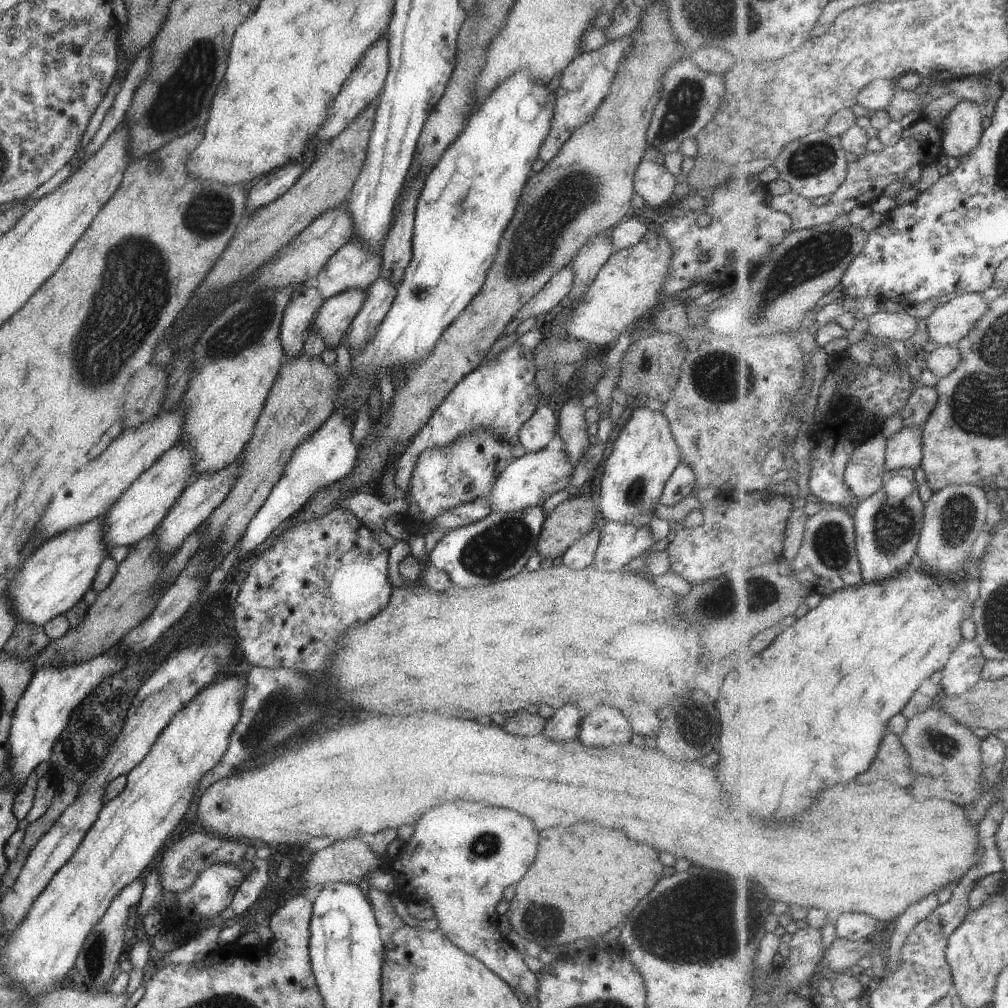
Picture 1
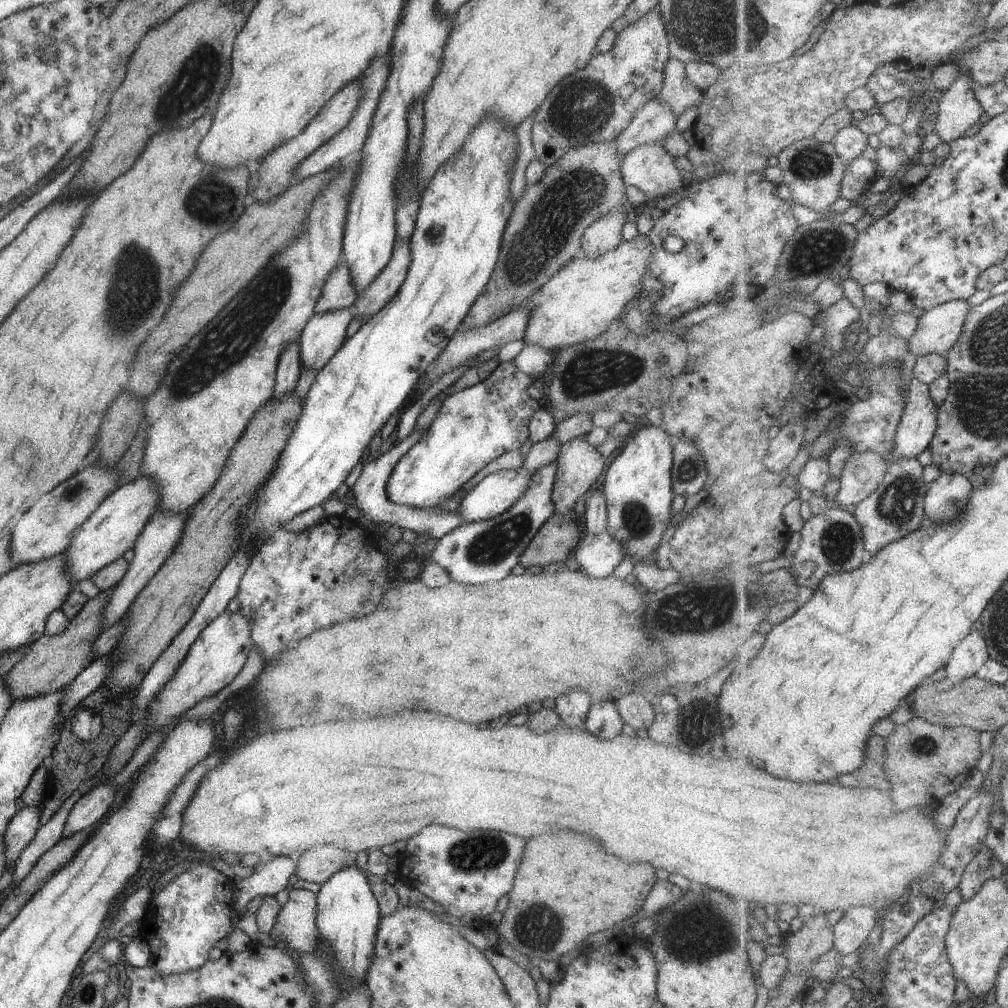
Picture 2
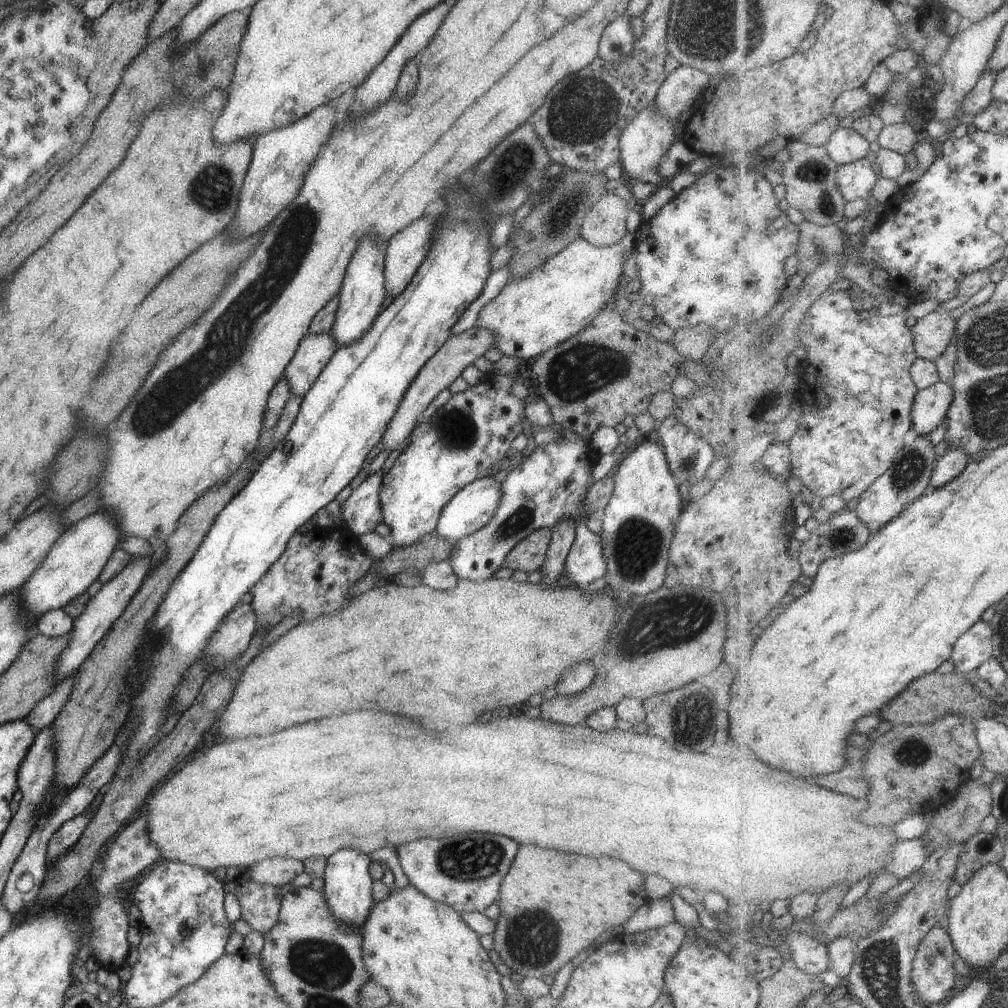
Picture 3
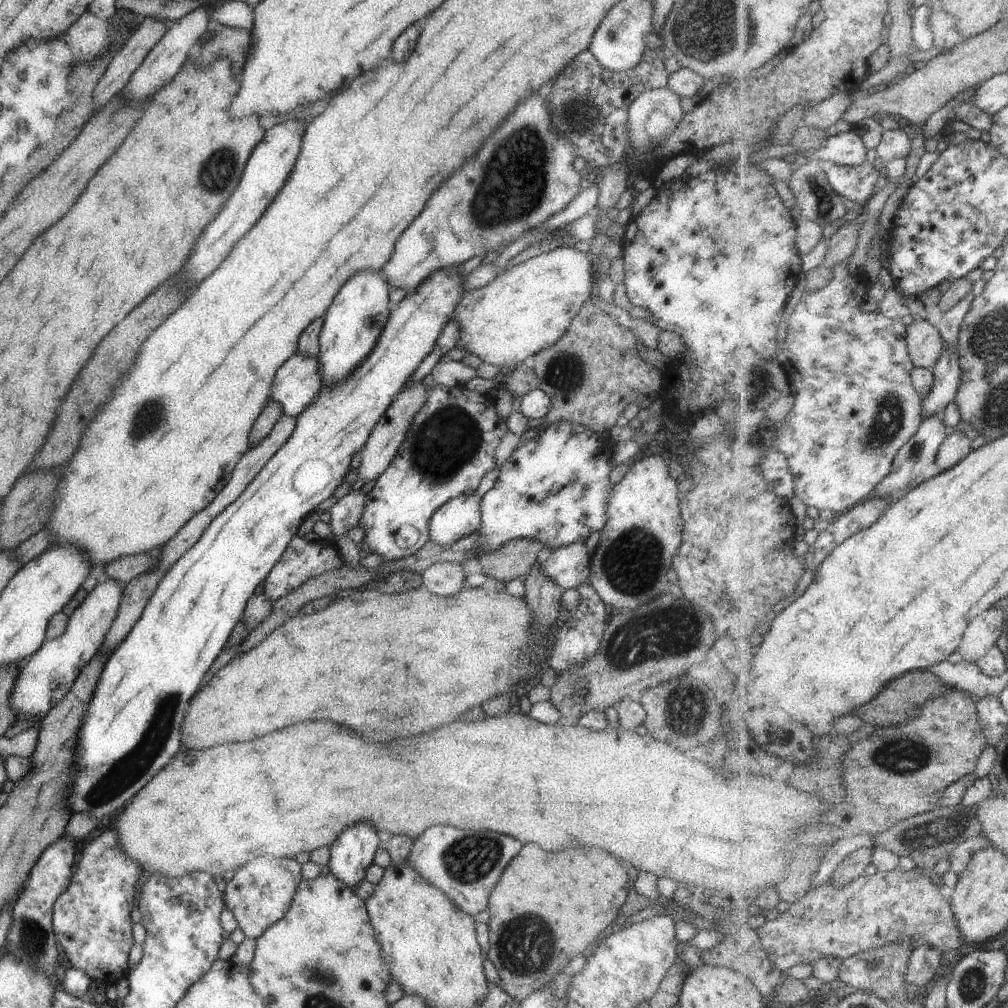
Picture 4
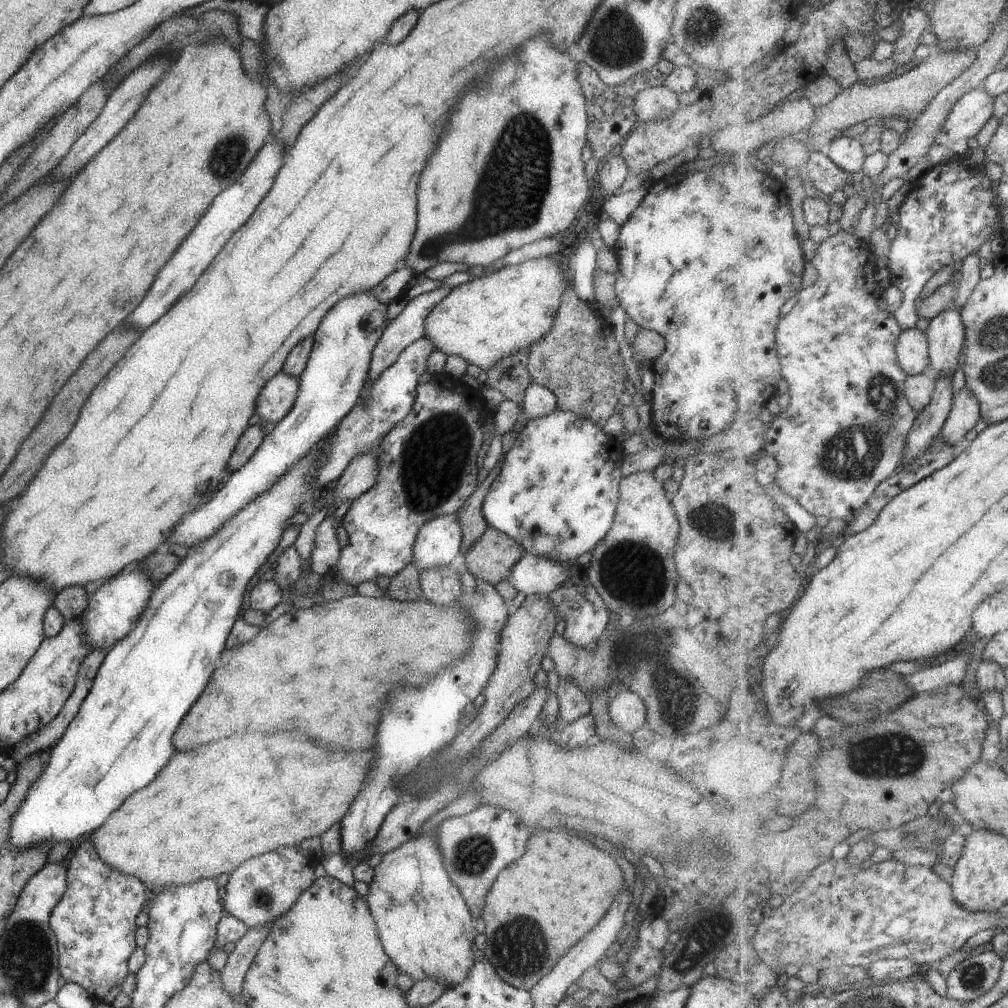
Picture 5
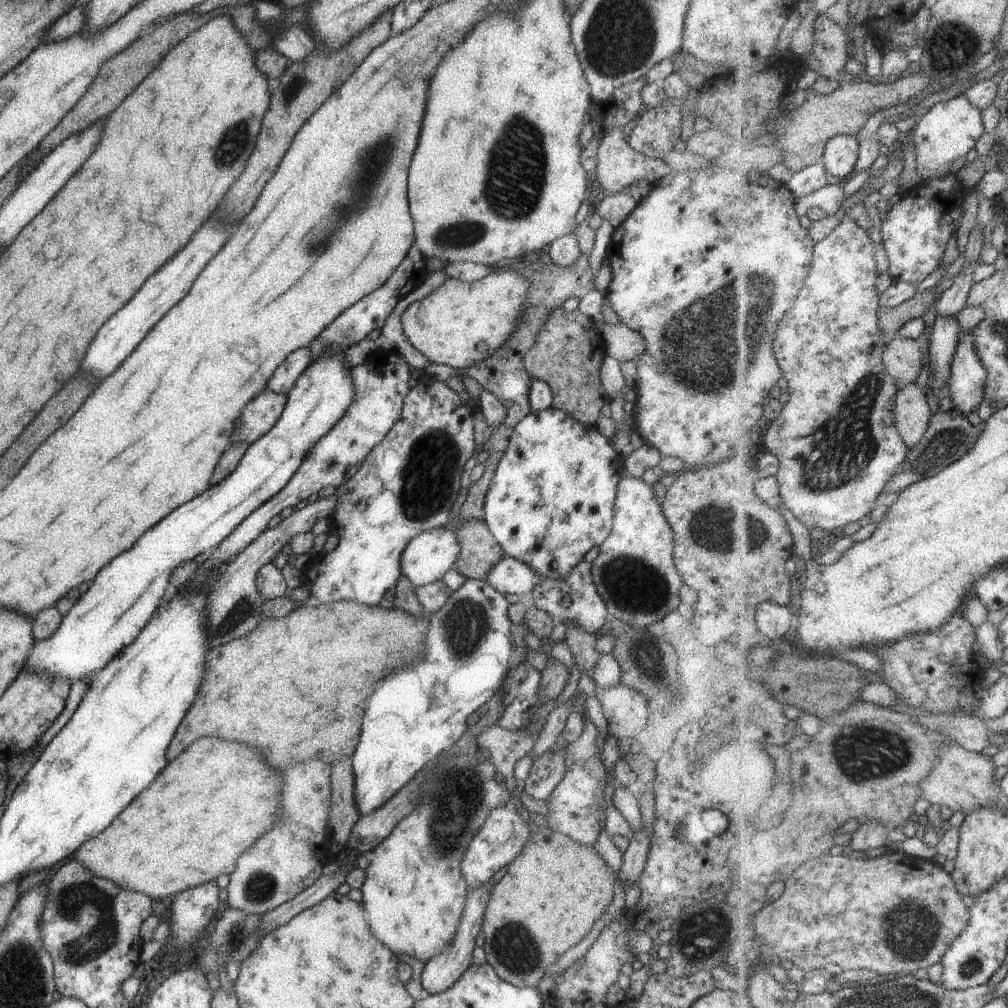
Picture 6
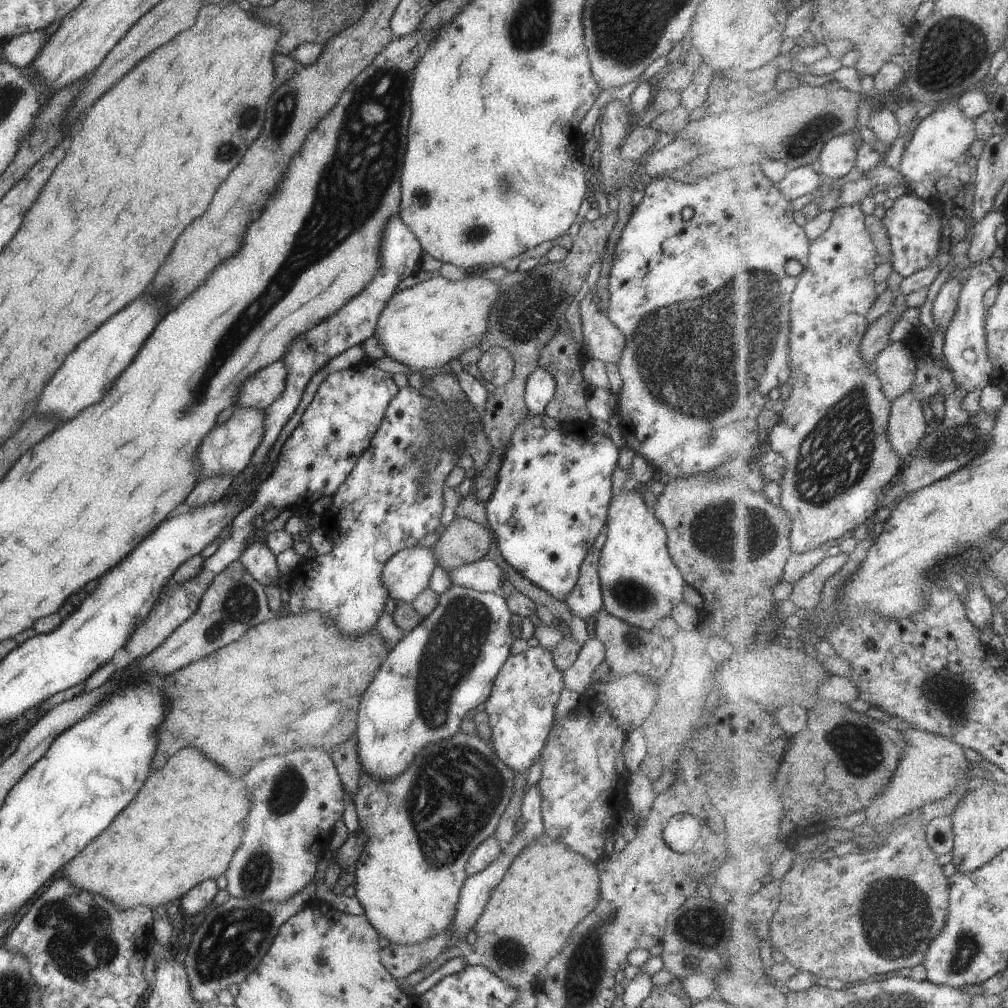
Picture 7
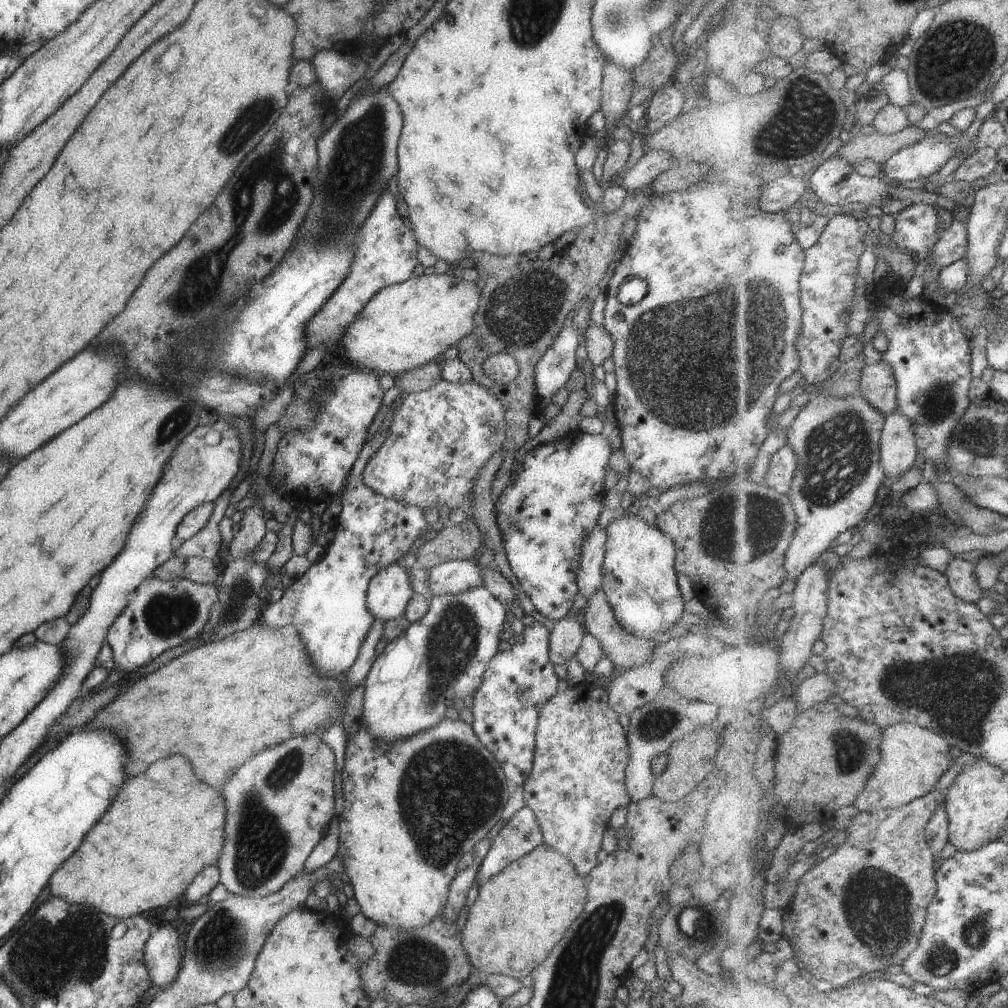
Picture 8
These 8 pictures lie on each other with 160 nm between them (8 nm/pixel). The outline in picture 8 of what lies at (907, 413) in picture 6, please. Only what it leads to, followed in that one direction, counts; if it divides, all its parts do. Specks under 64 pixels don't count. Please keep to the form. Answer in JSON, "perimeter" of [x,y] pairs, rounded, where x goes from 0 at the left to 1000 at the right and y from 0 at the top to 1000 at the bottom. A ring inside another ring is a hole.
{"perimeter":[[[888,406],[880,415],[875,429],[875,463],[881,479],[888,478],[908,462],[911,440],[906,420]]]}

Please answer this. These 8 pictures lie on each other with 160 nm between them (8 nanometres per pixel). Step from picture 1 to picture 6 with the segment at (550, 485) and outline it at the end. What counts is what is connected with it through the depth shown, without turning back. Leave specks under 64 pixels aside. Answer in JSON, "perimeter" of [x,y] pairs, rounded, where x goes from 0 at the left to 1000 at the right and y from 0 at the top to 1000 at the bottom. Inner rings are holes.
{"perimeter":[[[445,523],[421,526],[400,545],[397,569],[412,583],[438,574],[449,563],[455,545],[452,532]]]}

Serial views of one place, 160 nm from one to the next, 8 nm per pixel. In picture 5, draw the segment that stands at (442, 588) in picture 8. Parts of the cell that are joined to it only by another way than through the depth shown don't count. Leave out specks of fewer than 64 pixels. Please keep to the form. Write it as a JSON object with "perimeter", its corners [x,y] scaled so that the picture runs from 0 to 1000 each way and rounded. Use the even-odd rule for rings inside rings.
{"perimeter":[[[520,548],[507,563],[503,575],[512,586],[522,591],[544,590],[563,573],[563,563],[564,560]]]}

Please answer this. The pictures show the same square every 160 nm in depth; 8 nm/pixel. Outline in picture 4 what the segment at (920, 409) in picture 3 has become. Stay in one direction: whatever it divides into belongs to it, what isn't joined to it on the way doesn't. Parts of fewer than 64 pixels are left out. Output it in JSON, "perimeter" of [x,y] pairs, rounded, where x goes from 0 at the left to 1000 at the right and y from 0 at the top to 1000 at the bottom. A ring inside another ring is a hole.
{"perimeter":[[[948,345],[937,348],[926,365],[927,382],[919,394],[915,394],[916,413],[934,413],[936,407],[946,400],[953,378],[954,365]]]}

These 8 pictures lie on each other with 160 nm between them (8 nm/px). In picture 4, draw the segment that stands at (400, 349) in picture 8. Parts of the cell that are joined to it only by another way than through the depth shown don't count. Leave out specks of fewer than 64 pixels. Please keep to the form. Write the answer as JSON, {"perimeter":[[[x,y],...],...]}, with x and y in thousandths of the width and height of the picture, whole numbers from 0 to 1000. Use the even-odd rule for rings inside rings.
{"perimeter":[[[553,244],[496,269],[486,281],[474,287],[461,289],[446,313],[446,317],[451,316],[454,321],[455,337],[452,343],[461,345],[479,360],[491,362],[499,368],[525,359],[532,349],[555,337],[571,310],[580,300],[589,297],[585,290],[589,289],[587,281],[591,278],[591,264],[588,265],[588,262],[591,262],[590,256],[584,251],[572,249],[570,245]]]}

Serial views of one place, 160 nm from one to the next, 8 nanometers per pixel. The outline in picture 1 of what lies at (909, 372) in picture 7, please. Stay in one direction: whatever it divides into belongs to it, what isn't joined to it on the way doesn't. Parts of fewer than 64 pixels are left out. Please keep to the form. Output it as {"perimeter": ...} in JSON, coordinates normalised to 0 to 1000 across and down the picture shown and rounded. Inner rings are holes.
{"perimeter":[[[961,291],[947,295],[930,305],[919,316],[922,337],[933,343],[949,343],[963,326],[979,312],[984,300],[975,296],[975,291]]]}

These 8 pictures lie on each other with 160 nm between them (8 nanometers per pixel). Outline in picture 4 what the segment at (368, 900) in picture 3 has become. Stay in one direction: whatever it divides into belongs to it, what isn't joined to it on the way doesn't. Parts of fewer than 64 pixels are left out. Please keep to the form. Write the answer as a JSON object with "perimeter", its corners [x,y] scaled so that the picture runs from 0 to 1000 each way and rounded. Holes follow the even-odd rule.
{"perimeter":[[[354,816],[342,822],[326,839],[327,866],[347,882],[361,872],[364,860],[370,856],[370,847],[377,837],[371,822],[363,816]]]}

